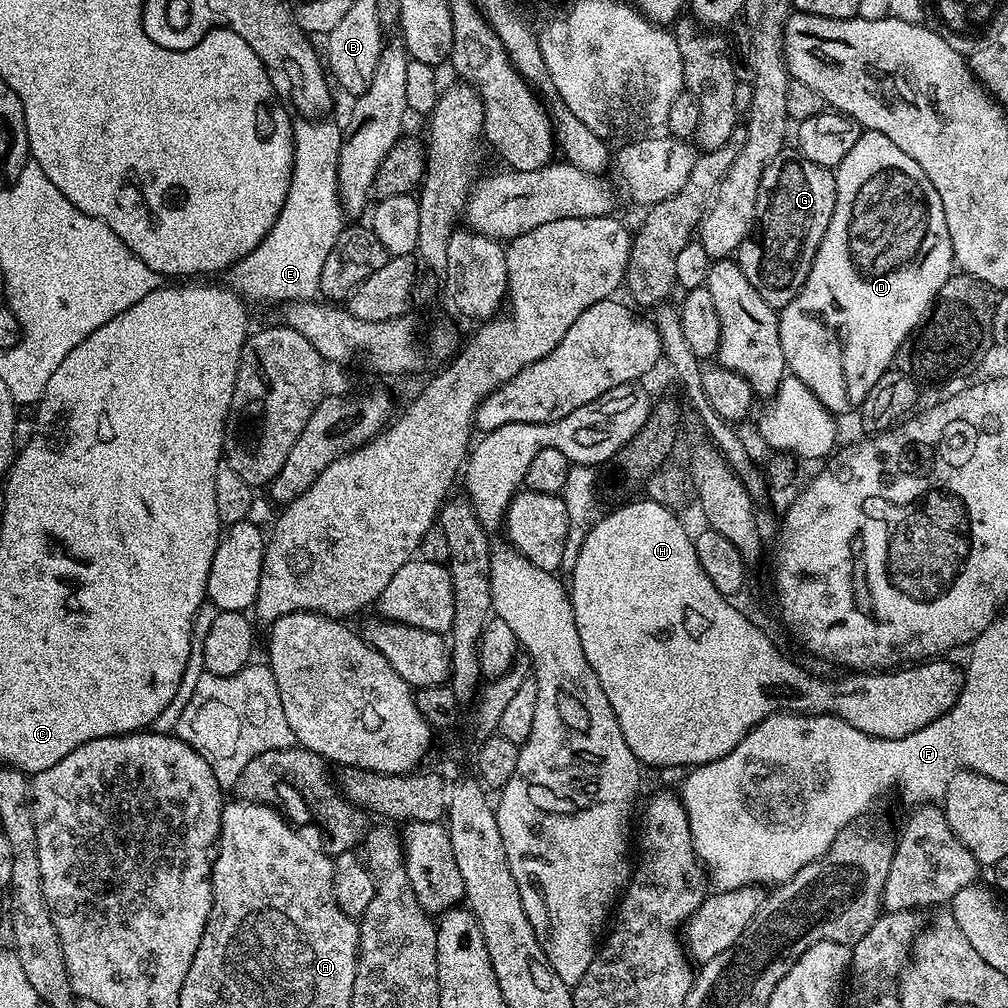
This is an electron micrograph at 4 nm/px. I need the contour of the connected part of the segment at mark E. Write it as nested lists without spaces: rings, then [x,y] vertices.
[[[300,118],[292,126],[292,145],[294,162],[292,163],[292,181],[286,194],[286,202],[274,222],[274,226],[262,238],[260,245],[243,260],[231,265],[236,272],[236,284],[230,289],[249,301],[261,300],[262,303],[283,306],[297,300],[316,300],[320,291],[322,267],[326,263],[326,254],[338,242],[346,227],[346,213],[340,205],[340,187],[336,181],[340,148],[344,144],[342,128],[331,124],[328,118]]]

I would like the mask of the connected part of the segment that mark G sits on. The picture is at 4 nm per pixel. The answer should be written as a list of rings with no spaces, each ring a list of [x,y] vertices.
[[[796,150],[779,152],[766,166],[762,174],[762,182],[758,186],[756,199],[756,222],[754,225],[756,244],[760,247],[760,260],[739,261],[742,274],[750,278],[750,286],[766,298],[766,302],[774,309],[785,308],[802,290],[806,278],[810,274],[810,266],[818,254],[818,246],[826,234],[826,226],[830,226],[830,218],[834,214],[836,201],[836,174],[833,169],[823,168],[810,158],[800,155]]]

